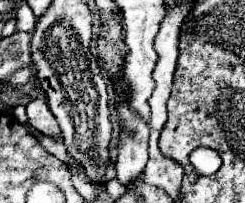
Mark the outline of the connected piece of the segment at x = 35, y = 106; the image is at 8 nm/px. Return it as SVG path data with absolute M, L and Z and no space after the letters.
M36 83L36 91L40 91L38 97L32 99L32 101L28 103L28 107L26 107L26 111L28 111L28 121L30 121L38 131L42 131L44 135L60 135L60 127L58 127L58 123L56 123L56 117L52 115L50 107L48 107L48 101L46 101L46 95L42 93L42 87L40 87L38 83Z

